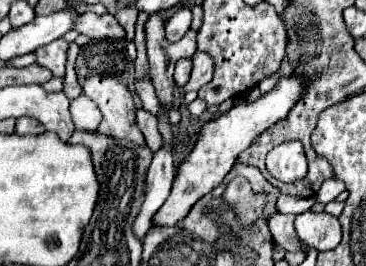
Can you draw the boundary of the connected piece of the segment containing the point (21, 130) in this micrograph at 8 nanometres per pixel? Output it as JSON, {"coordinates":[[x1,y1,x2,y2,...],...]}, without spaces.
{"coordinates":[[20,117,18,121,16,121,16,133,18,135,40,135,40,133,44,133,46,129,42,127,42,123,38,123,36,119,32,119,32,117]]}

